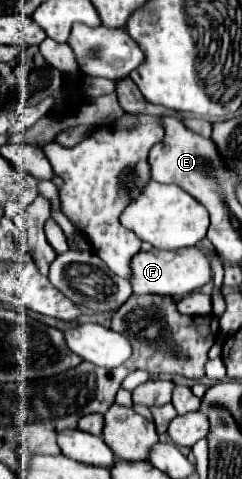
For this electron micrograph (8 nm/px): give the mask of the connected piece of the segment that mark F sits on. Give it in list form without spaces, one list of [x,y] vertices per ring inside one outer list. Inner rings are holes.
[[[199,247],[177,249],[177,251],[139,251],[131,259],[131,277],[133,293],[157,293],[157,295],[173,295],[175,299],[185,297],[193,291],[199,291],[205,283],[211,281],[211,265],[209,257]]]

